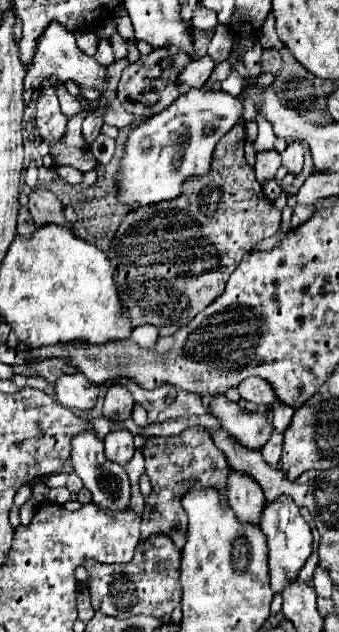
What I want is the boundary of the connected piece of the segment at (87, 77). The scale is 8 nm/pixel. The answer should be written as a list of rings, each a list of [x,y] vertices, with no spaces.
[[[49,24],[47,26],[47,32],[43,32],[43,36],[39,38],[39,46],[37,46],[37,54],[35,54],[35,62],[31,64],[31,68],[27,70],[27,76],[25,76],[25,92],[23,92],[23,100],[25,100],[25,106],[31,102],[31,94],[39,88],[41,80],[47,78],[47,76],[53,76],[53,74],[59,74],[59,80],[61,82],[75,82],[79,88],[95,88],[99,94],[105,92],[105,84],[107,84],[107,68],[101,66],[95,58],[91,56],[85,56],[77,42],[75,42],[75,36],[71,32],[67,32],[63,26],[59,24]]]

